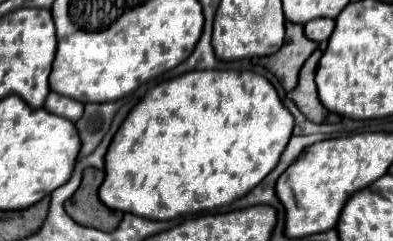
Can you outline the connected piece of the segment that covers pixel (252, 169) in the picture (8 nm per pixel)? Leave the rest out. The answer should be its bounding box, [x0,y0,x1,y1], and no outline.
[100,71,294,221]

